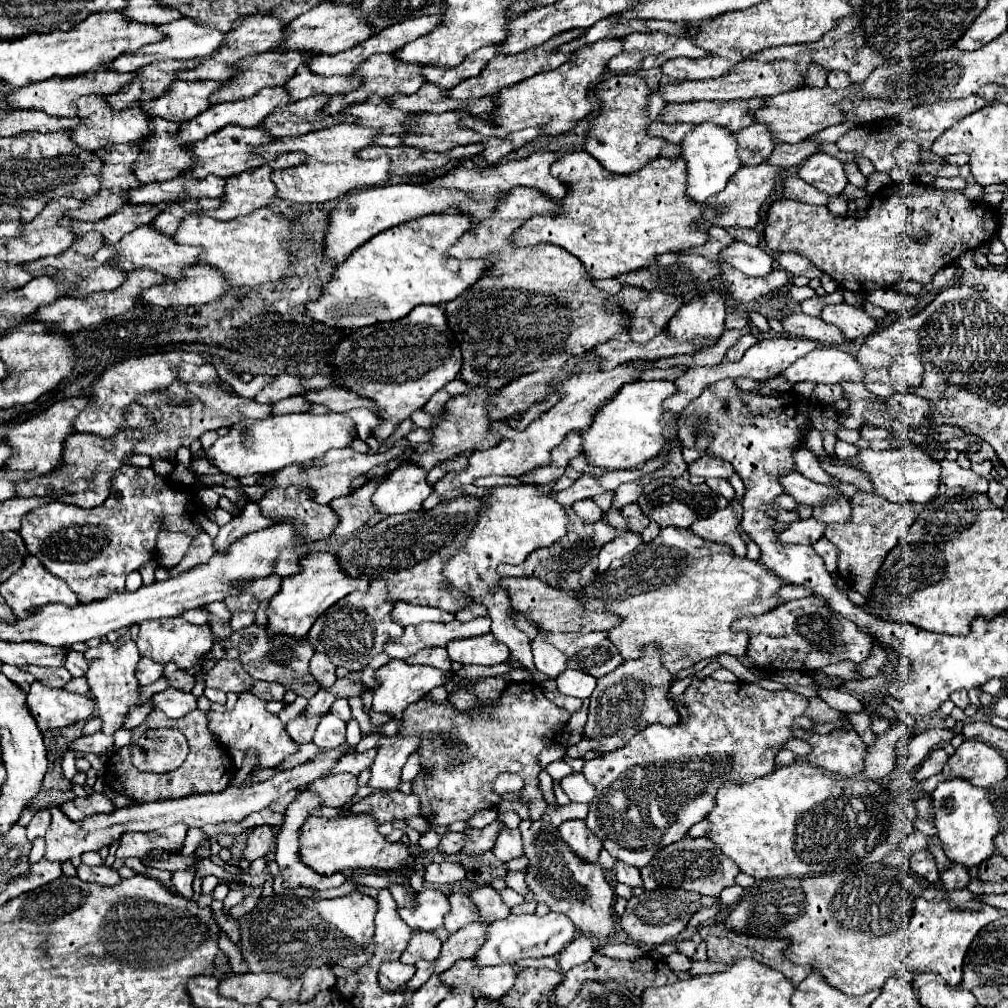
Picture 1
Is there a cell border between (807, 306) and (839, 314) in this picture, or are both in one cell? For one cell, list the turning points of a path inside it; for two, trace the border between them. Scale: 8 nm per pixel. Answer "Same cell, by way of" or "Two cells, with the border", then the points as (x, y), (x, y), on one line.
Two cells, with the border (820, 318), (820, 313), (822, 313), (822, 309), (824, 309), (824, 307), (827, 307), (828, 305), (844, 303)

